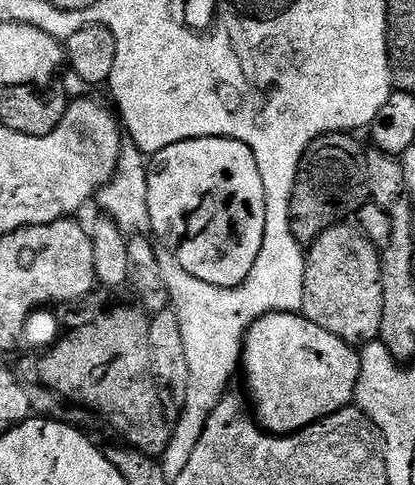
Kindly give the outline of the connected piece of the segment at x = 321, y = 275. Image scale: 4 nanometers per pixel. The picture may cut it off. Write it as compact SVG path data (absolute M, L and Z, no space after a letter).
M341 223L334 225L326 231L322 231L322 235L318 235L318 239L307 246L304 258L304 307L302 313L303 316L310 319L310 323L318 323L318 327L330 331L330 335L338 335L338 339L342 339L353 347L368 345L371 341L375 342L379 338L380 328L382 327L382 263L380 262L380 249L363 233L359 224Z

